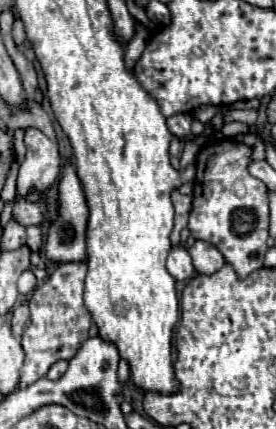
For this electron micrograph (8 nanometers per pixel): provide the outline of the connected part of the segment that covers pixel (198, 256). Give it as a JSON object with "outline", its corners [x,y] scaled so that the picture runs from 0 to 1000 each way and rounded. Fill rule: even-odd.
{"outline":[[[710,559],[710,569],[688,573],[688,597],[710,634],[725,639],[775,639],[819,615],[804,587],[775,569],[739,559]]]}

